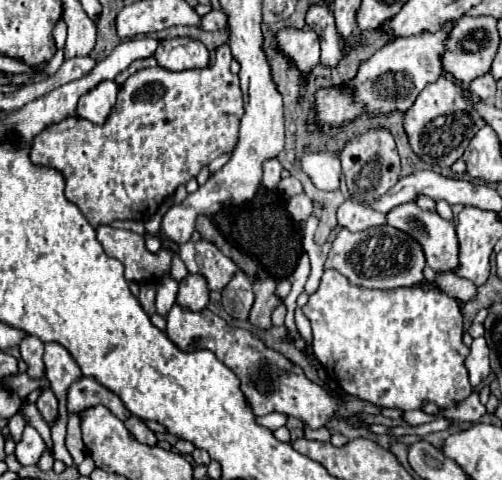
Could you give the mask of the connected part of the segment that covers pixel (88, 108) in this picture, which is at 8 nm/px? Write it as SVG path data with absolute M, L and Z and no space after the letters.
M103 81L79 97L77 115L101 125L107 119L111 107L115 105L115 97L117 97L117 83Z

